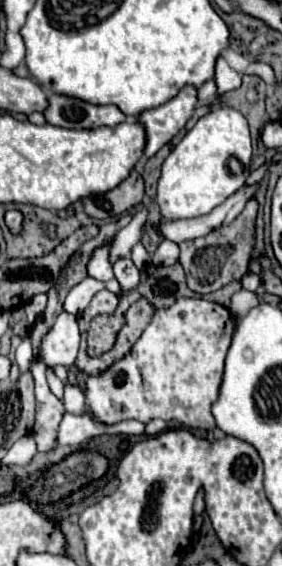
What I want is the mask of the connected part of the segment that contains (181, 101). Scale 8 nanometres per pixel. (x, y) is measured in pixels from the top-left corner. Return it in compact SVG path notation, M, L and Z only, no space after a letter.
M185 86L169 102L151 108L139 116L139 120L147 130L145 158L151 158L161 146L171 142L171 138L181 128L185 128L187 120L193 116L195 106L197 106L197 88Z

